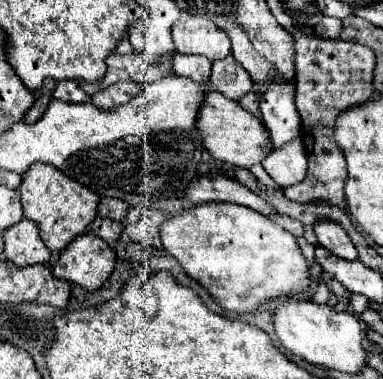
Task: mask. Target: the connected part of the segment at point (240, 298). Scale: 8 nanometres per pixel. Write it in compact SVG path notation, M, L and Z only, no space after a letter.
M221 202L199 204L163 222L159 234L163 248L181 264L181 268L189 274L189 278L203 284L207 292L215 298L215 302L231 312L243 314L261 310L261 306L267 304L271 298L295 296L299 292L305 292L311 284L309 264L299 250L297 238L291 232L267 220L263 214L239 204L221 204Z

